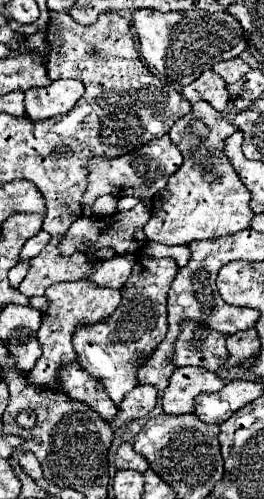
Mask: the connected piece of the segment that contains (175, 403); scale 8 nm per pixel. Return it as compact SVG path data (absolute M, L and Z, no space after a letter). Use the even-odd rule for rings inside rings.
M184 366L184 368L176 368L170 376L170 384L168 388L164 390L162 398L160 398L160 404L162 404L162 412L164 414L188 414L192 412L194 408L194 398L202 392L218 392L224 382L228 380L222 380L218 378L218 374L210 372L210 370L204 370L204 368L196 368L196 366Z

